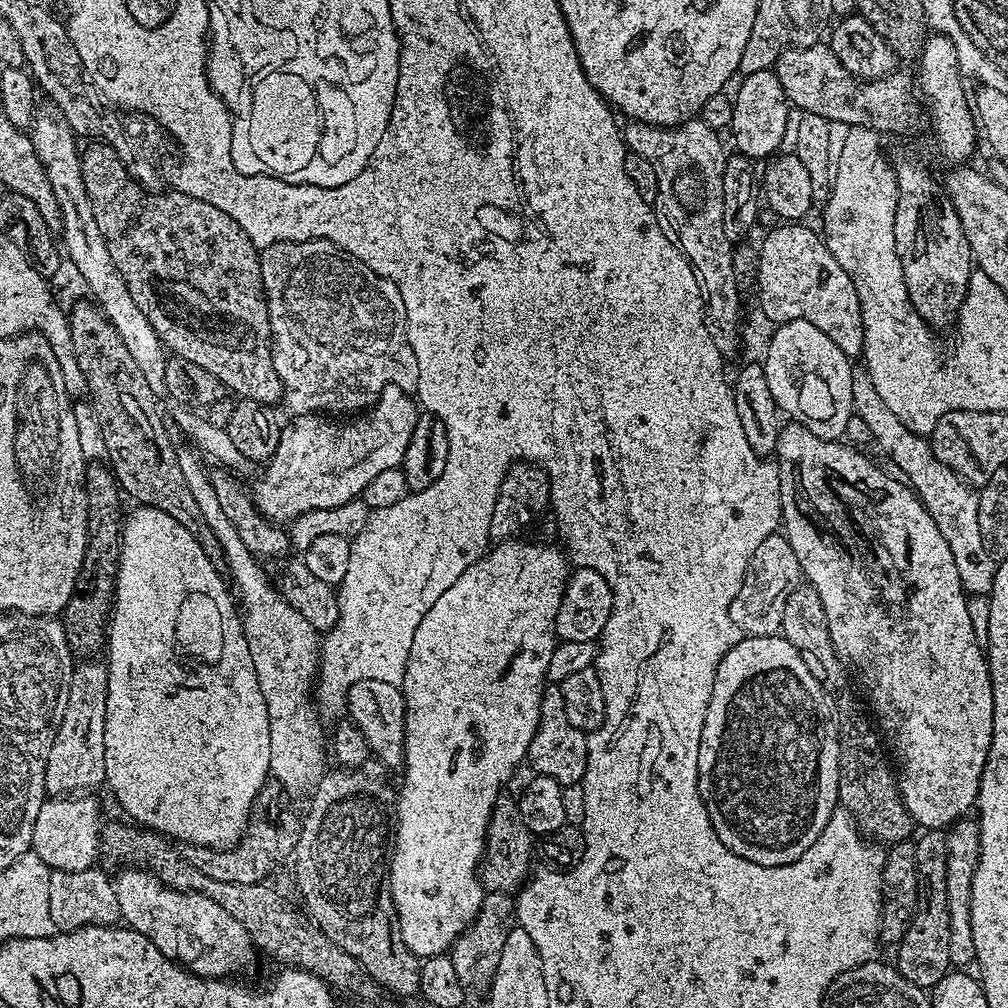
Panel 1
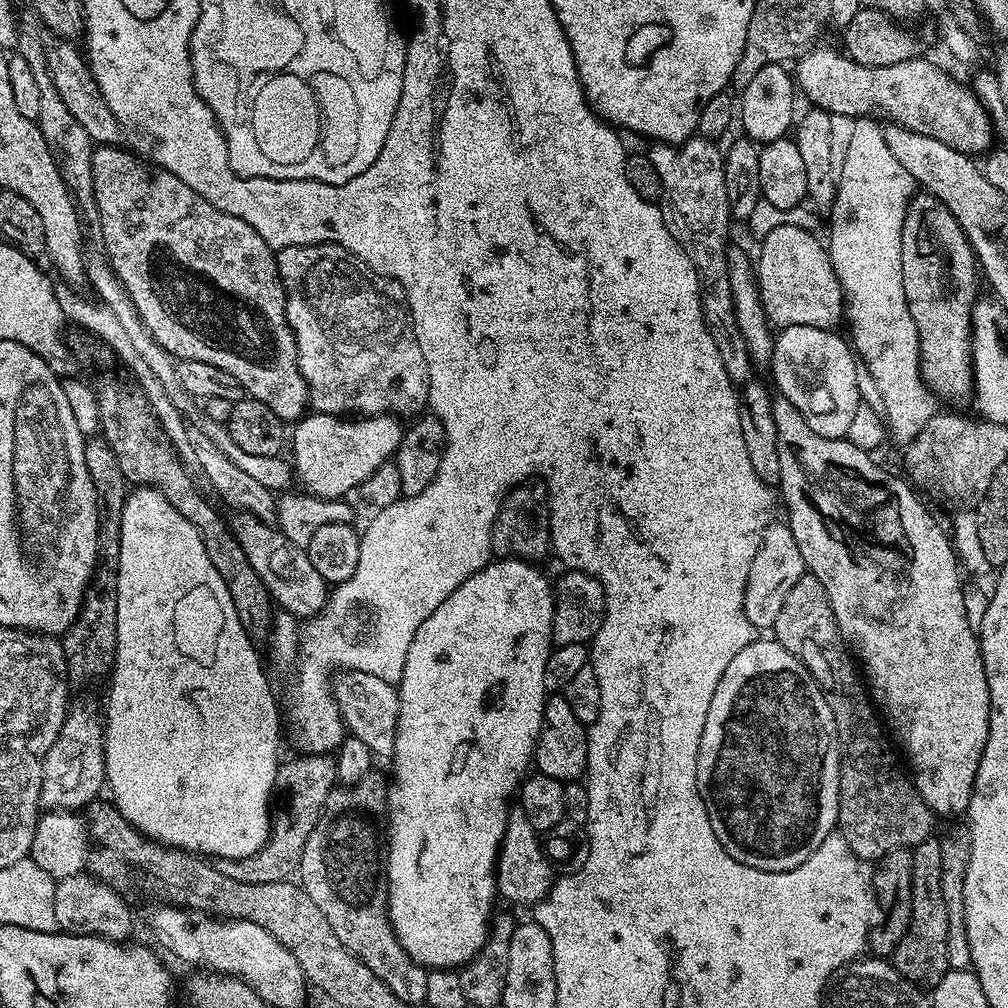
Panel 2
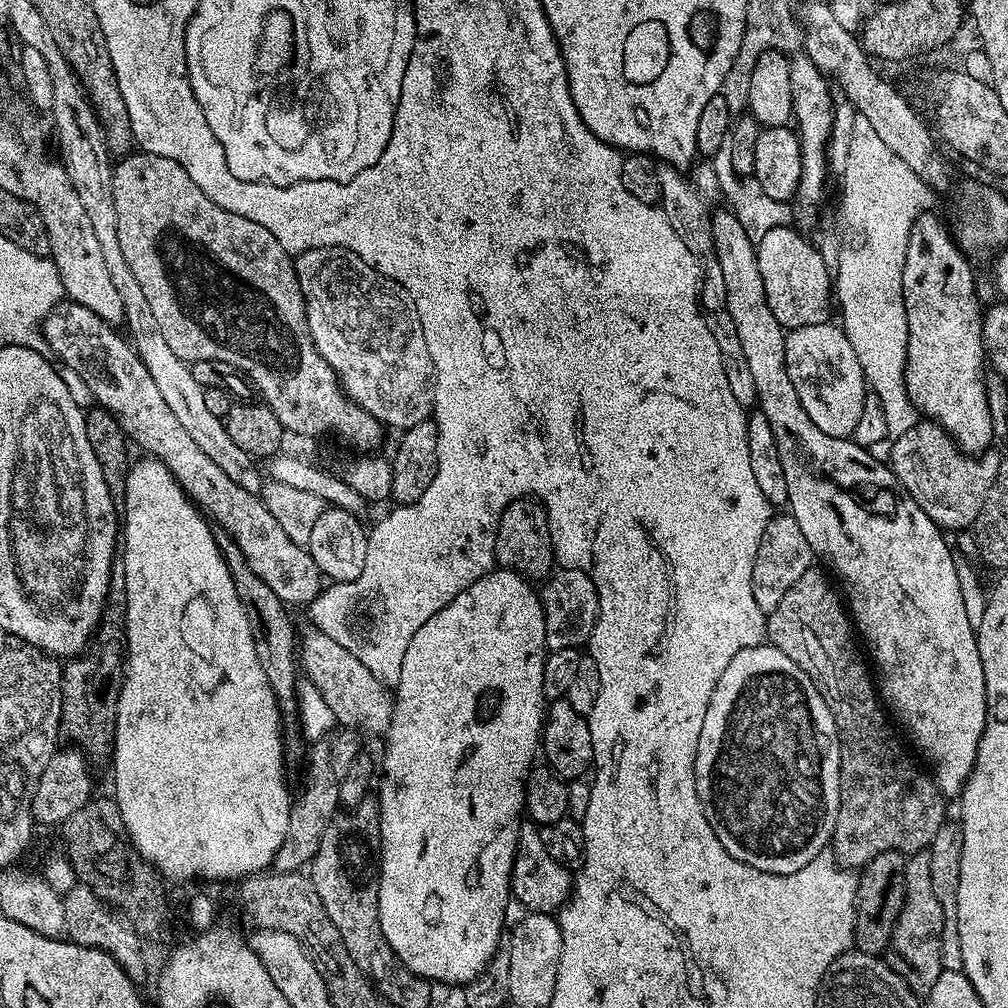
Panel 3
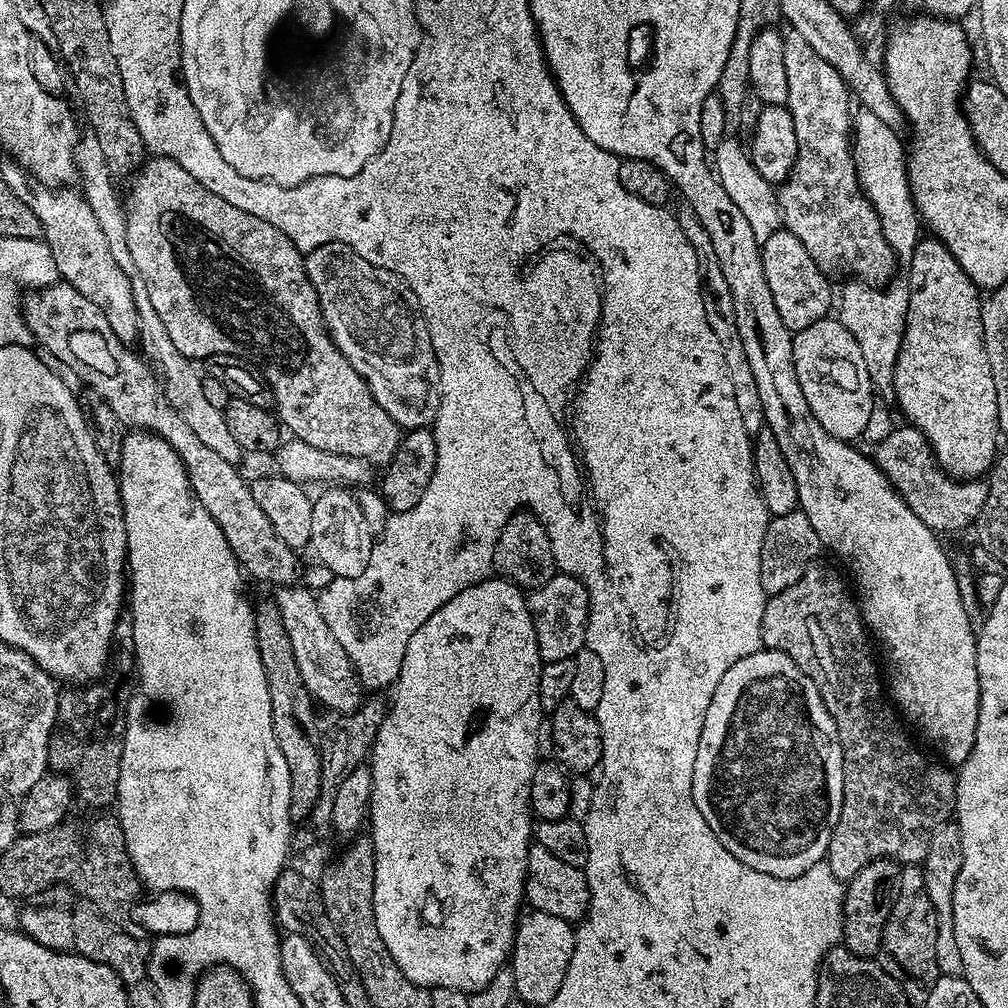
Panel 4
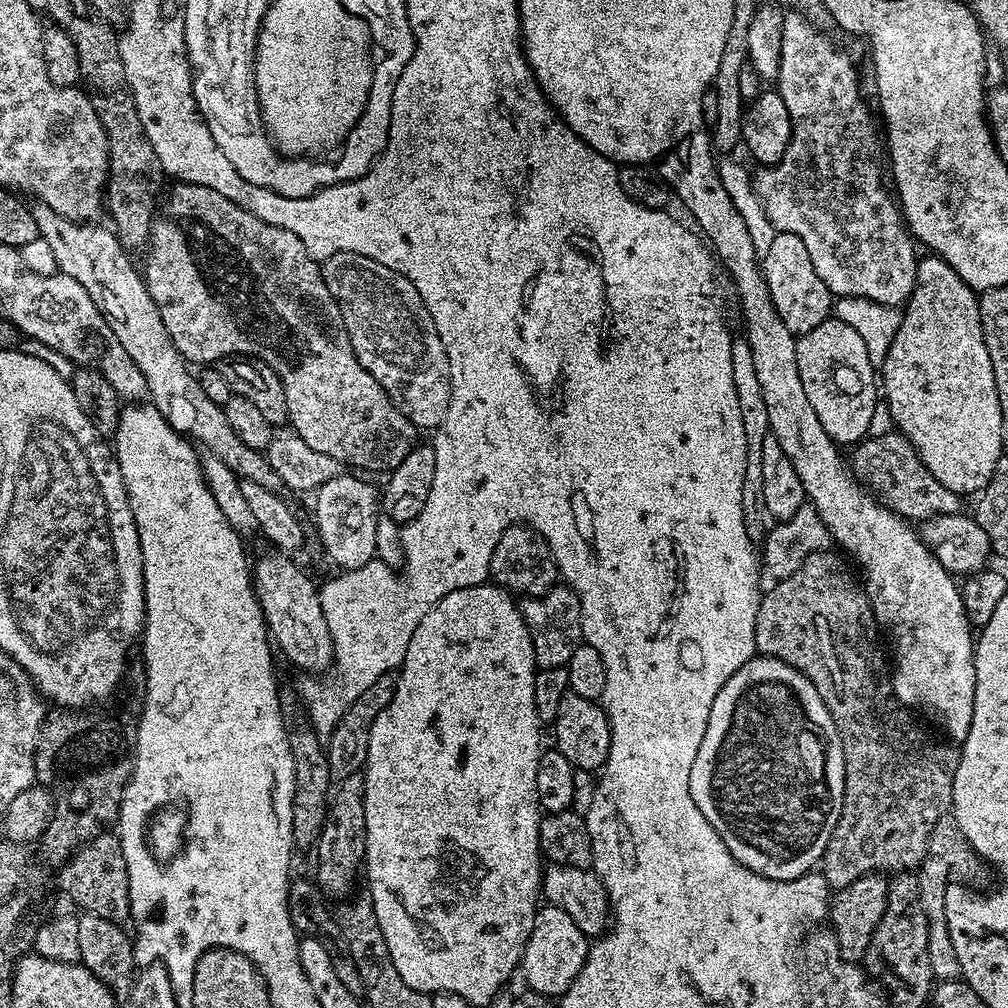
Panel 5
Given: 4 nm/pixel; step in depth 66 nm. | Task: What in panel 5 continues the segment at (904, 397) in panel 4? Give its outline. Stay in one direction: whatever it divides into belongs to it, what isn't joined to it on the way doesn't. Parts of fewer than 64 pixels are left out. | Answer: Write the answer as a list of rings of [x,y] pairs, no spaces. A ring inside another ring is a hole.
[[[924,254],[917,259],[916,285],[911,298],[907,304],[903,305],[901,324],[898,326],[898,332],[894,335],[890,350],[882,365],[882,400],[889,406],[890,418],[895,424],[895,431],[908,437],[914,450],[918,450],[918,458],[924,463],[926,470],[930,470],[930,474],[938,482],[942,482],[942,486],[946,486],[946,490],[957,494],[965,494],[964,492],[979,494],[984,491],[994,474],[994,466],[998,466],[1000,457],[1006,452],[1006,448],[1004,448],[1006,437],[1002,434],[1002,406],[998,402],[998,386],[994,382],[994,366],[990,362],[990,350],[986,350],[986,342],[982,334],[980,301],[977,293],[973,292],[971,286],[966,282],[962,282],[962,278],[958,278],[958,274],[954,274],[954,270],[941,256]]]

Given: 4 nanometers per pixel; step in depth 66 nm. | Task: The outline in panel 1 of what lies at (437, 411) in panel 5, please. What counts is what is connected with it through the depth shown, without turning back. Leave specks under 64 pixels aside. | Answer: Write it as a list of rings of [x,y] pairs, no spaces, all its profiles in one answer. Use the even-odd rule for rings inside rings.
[[[303,240],[302,242],[278,242],[263,249],[259,253],[260,273],[264,298],[268,302],[268,331],[272,350],[272,365],[278,378],[284,384],[283,403],[288,403],[289,413],[315,412],[317,414],[356,414],[376,403],[381,390],[387,384],[397,384],[405,394],[416,391],[418,382],[418,358],[414,358],[414,350],[410,350],[410,342],[406,334],[404,319],[406,310],[402,306],[402,294],[398,294],[398,286],[370,270],[353,256],[347,256],[338,246],[329,240]]]

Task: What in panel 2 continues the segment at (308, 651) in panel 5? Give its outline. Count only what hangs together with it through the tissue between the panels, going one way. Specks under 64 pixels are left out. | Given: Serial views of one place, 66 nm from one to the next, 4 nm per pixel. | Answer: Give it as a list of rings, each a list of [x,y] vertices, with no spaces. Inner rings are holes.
[[[344,670],[335,677],[333,696],[337,700],[345,729],[351,735],[362,738],[362,742],[370,746],[373,757],[391,757],[394,750],[394,738],[398,730],[400,694],[397,685],[382,682],[382,678],[374,678],[374,674]]]

